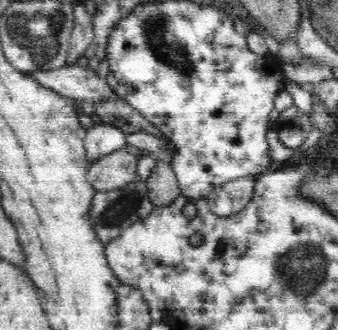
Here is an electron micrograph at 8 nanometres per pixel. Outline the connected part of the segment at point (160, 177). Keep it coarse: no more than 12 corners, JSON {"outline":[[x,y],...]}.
{"outline":[[168,159],[158,160],[145,183],[154,207],[182,195]]}

